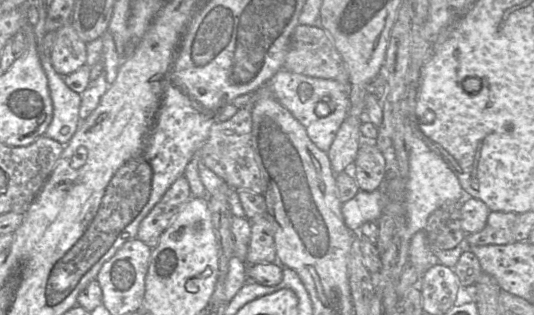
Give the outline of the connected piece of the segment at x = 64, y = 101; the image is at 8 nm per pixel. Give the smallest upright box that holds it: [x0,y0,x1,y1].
[40,57,81,146]

